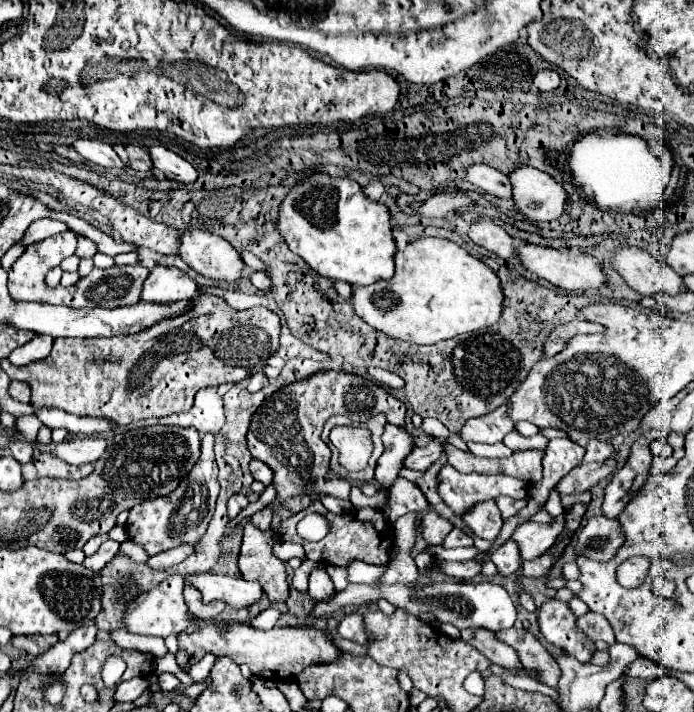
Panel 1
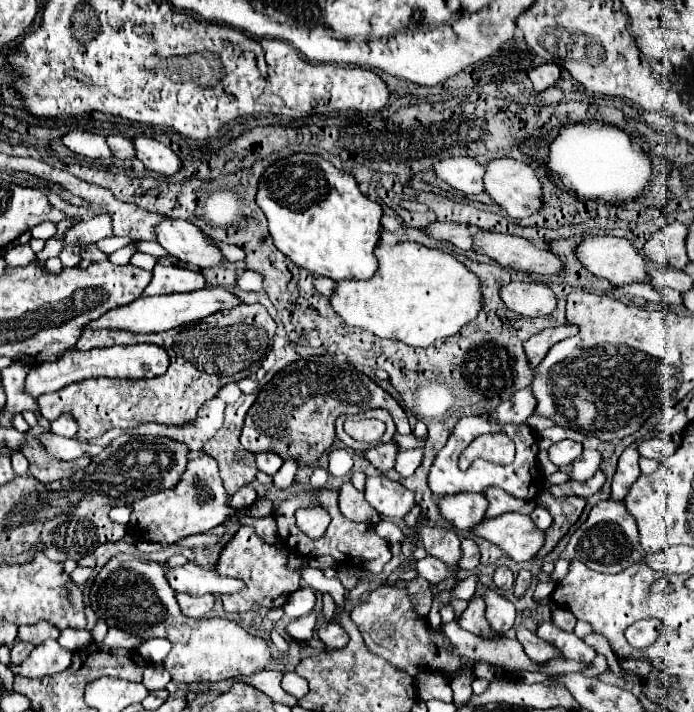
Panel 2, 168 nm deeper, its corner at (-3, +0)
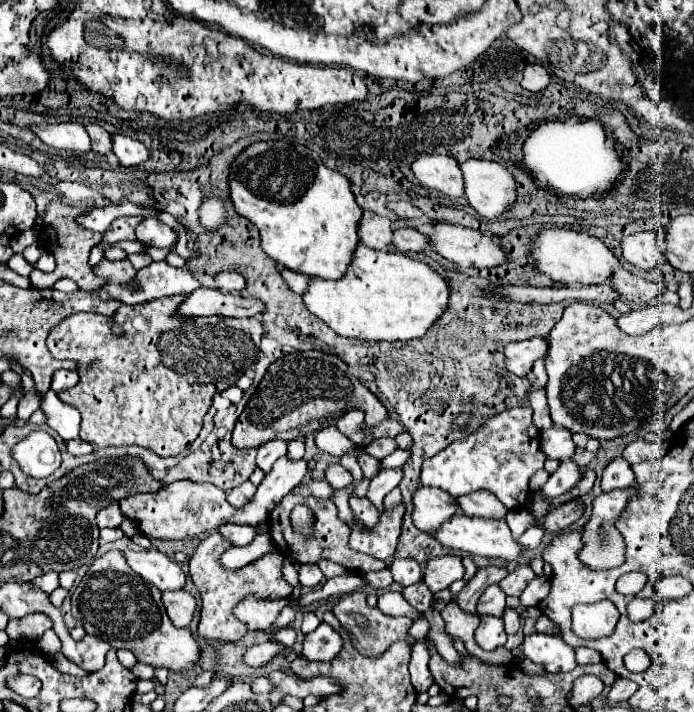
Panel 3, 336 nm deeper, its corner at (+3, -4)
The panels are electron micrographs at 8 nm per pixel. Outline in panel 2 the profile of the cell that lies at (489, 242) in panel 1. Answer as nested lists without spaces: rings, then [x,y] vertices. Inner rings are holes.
[[[435,222],[435,224],[431,224],[427,234],[431,234],[437,240],[451,242],[451,244],[455,244],[461,250],[473,250],[471,238],[475,236],[475,230],[477,228],[473,228],[469,224],[461,224],[461,222],[447,222],[447,224]]]

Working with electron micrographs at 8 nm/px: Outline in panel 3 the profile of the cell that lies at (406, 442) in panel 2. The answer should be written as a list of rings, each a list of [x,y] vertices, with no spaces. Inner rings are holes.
[[[379,438],[375,439],[371,444],[369,444],[365,450],[367,453],[372,455],[377,459],[384,458],[394,452],[397,449],[397,444],[393,438]]]

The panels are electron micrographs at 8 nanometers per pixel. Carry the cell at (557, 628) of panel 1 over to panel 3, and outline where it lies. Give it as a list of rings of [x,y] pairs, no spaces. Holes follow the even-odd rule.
[[[531,634],[521,644],[521,650],[525,658],[545,668],[545,672],[559,674],[559,672],[571,672],[575,662],[575,650],[561,640],[561,636],[555,634]]]

